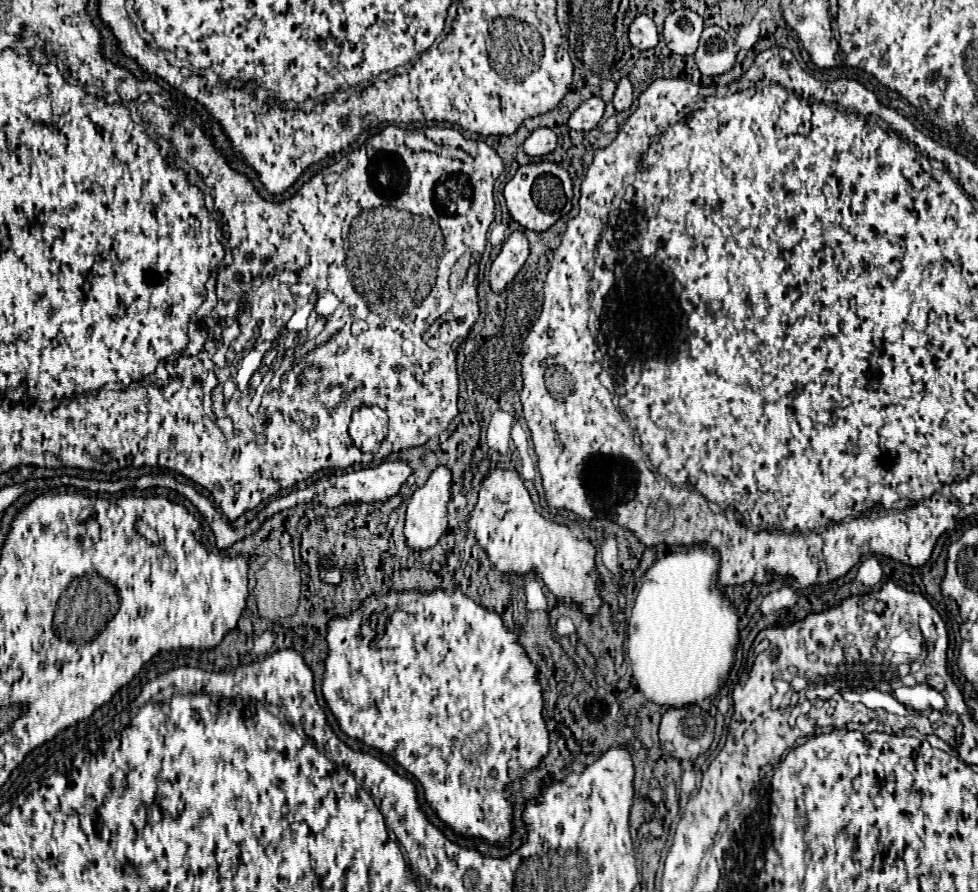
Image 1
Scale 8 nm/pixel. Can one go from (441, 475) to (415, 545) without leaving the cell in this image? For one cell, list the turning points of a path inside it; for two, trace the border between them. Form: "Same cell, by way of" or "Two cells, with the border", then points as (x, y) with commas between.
Same cell, by way of (426, 510)

